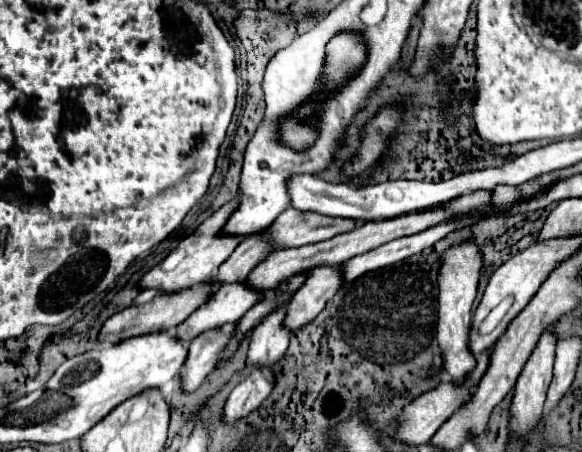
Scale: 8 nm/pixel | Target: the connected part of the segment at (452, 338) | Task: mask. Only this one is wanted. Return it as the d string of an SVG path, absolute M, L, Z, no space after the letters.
M465 240L459 246L451 246L449 252L443 252L439 266L439 322L437 322L437 340L441 346L441 356L445 362L445 372L449 372L451 382L463 384L465 376L475 368L475 356L469 352L469 328L471 328L471 306L477 296L479 276L483 268L483 254L475 240Z

